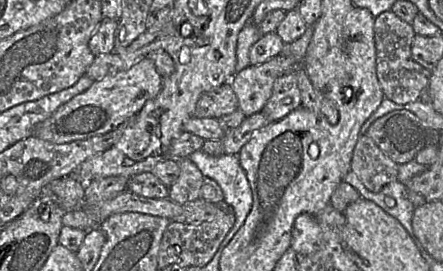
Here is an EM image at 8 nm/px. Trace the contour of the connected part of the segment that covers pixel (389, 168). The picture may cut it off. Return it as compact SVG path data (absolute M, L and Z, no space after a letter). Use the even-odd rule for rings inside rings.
M361 134L353 151L350 170L368 190L378 192L397 180L399 164L390 159L367 134Z

